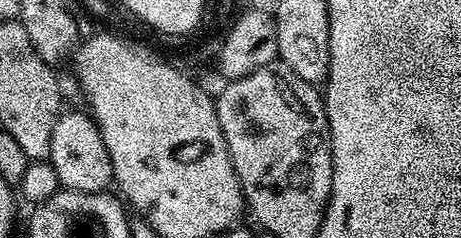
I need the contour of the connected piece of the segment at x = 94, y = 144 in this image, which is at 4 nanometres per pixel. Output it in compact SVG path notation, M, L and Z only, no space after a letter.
M69 110L58 115L56 128L52 128L48 161L52 168L56 168L58 181L65 189L93 194L109 191L114 182L114 169L108 156L108 148L104 148L100 128L89 113L81 114L78 110Z

